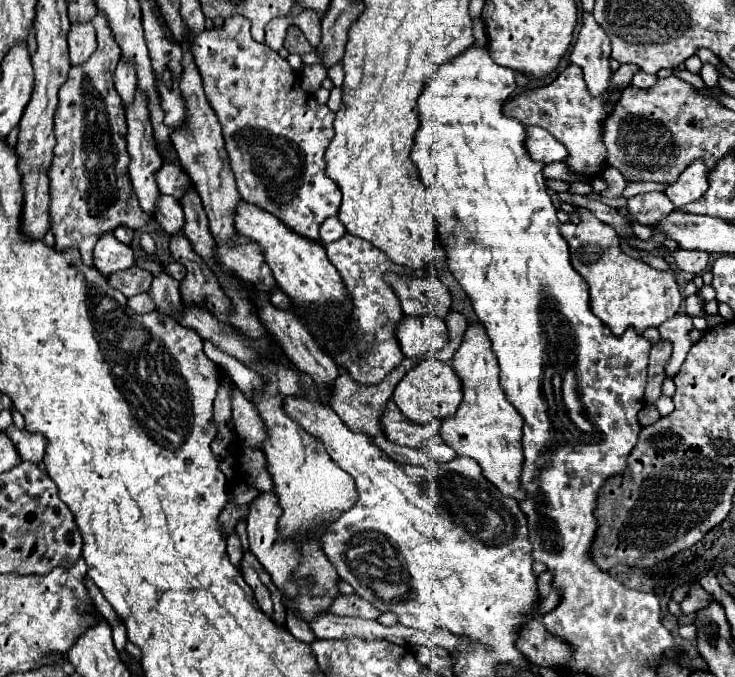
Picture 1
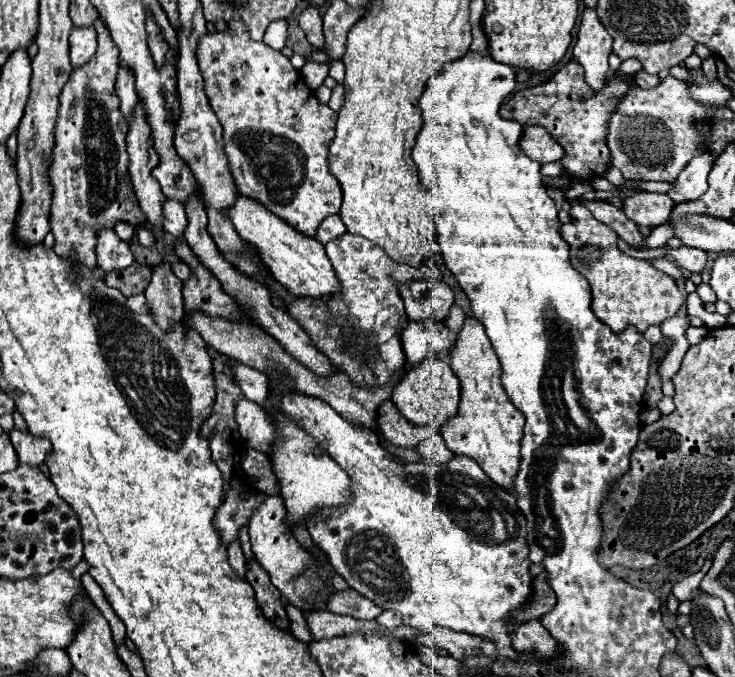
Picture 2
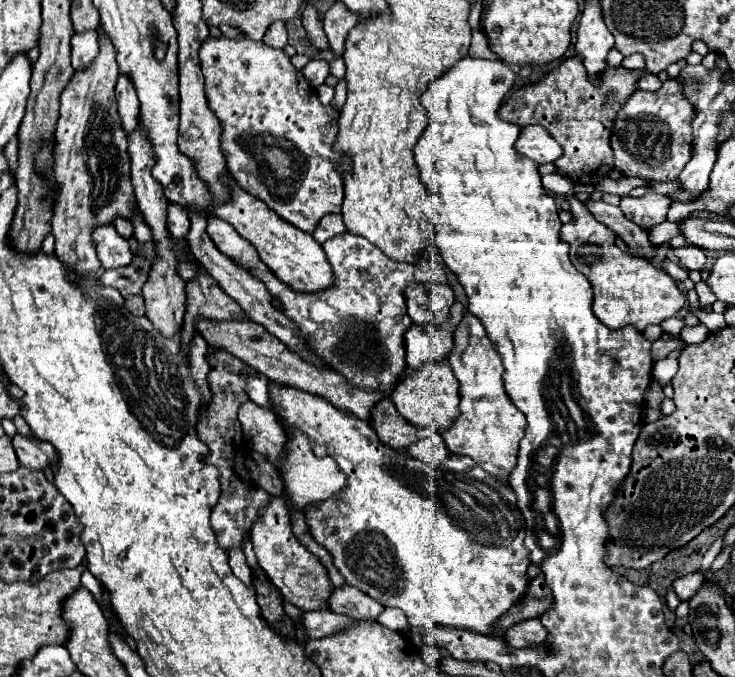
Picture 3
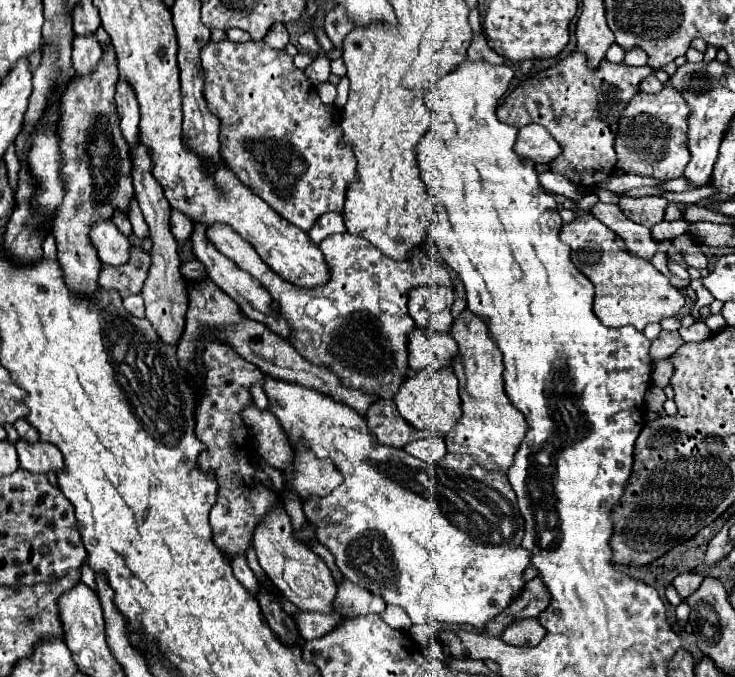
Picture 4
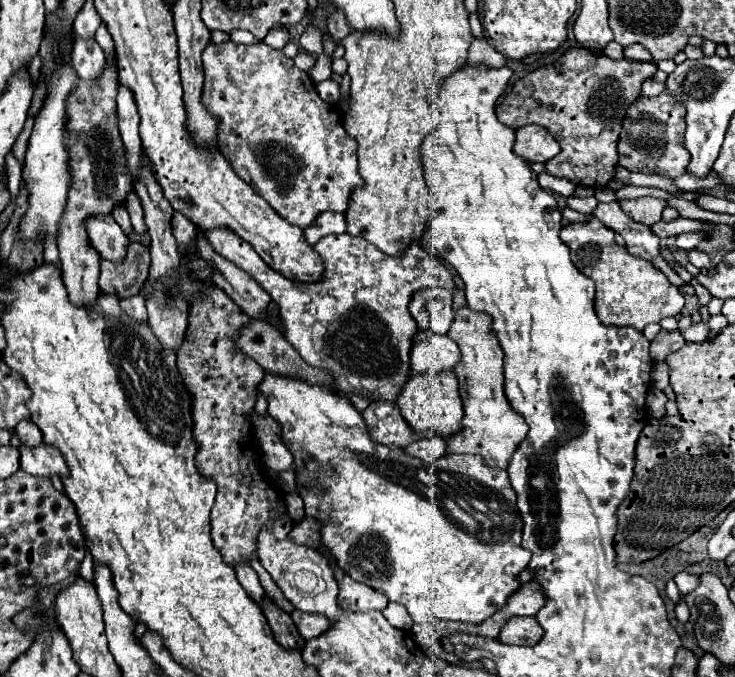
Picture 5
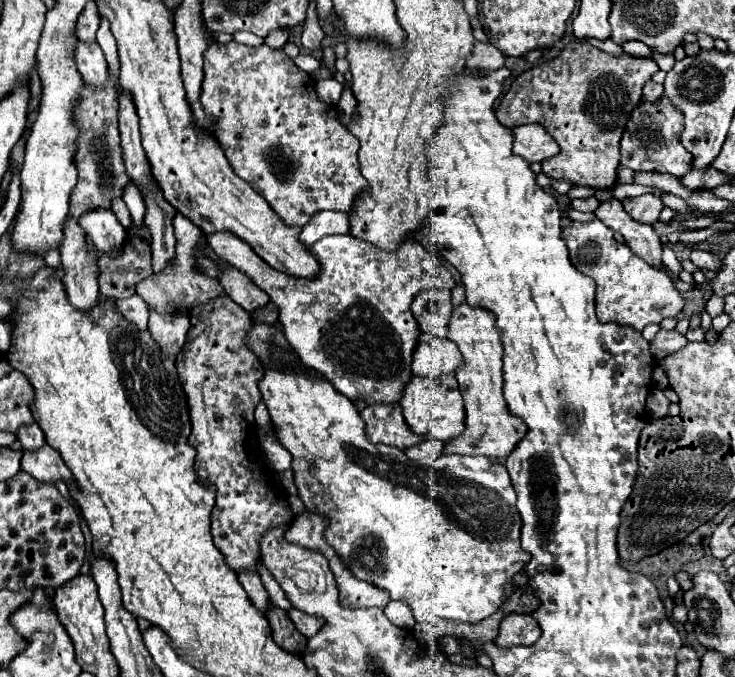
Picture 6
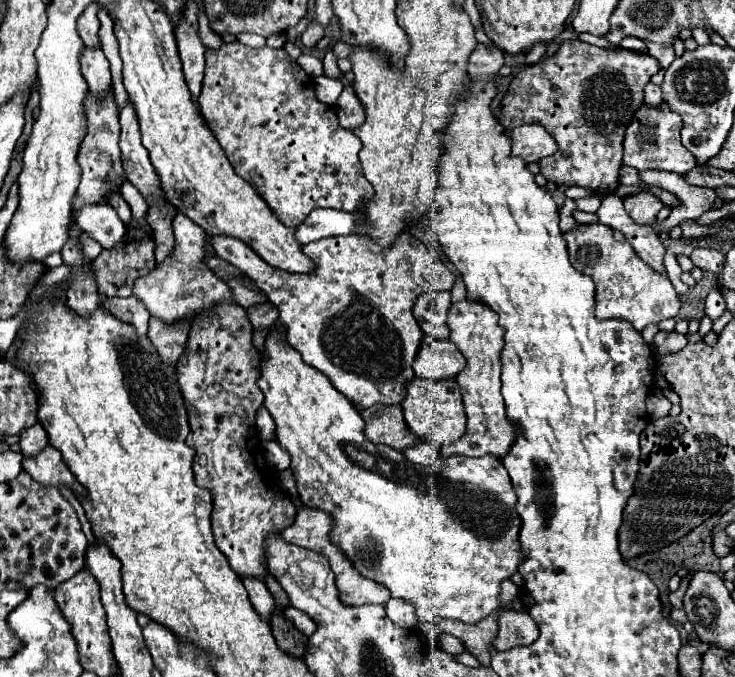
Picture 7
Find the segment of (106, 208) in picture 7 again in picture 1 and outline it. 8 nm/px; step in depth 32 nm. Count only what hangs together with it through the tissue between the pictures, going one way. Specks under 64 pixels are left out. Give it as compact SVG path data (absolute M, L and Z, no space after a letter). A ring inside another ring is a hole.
M114 234L102 236L94 248L94 266L104 274L110 276L118 270L126 270L134 264L134 252L130 246L118 242Z

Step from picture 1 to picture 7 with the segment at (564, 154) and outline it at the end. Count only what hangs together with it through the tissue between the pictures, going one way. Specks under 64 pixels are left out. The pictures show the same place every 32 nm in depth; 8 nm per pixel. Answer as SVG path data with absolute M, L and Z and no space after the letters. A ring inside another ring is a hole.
M518 126L512 136L512 154L522 156L526 162L538 162L558 152L558 144L542 126Z

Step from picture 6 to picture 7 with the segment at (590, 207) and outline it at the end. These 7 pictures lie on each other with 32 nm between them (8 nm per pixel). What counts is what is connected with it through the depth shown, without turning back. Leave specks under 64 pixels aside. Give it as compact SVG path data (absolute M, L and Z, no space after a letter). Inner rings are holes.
M592 194L582 199L575 200L576 207L580 211L595 213L599 208L599 199Z

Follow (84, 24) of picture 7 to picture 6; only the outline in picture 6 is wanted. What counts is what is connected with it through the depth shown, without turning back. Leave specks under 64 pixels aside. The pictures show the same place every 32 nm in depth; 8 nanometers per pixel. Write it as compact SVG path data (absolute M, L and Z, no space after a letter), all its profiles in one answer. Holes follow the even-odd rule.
M88 2L84 12L76 20L76 38L84 42L96 42L96 30L100 26L100 14L94 2Z

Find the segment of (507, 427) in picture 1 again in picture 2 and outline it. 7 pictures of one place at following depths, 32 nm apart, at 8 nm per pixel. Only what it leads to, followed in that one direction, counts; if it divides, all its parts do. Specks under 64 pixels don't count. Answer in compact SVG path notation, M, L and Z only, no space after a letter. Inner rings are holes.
M466 318L466 324L456 340L456 348L450 356L450 366L462 384L462 400L458 414L442 426L442 438L454 454L468 456L480 464L486 476L504 488L506 492L516 494L514 476L520 468L520 440L524 428L524 416L508 400L500 384L500 362L494 354L490 340L484 332L484 326L476 318Z

